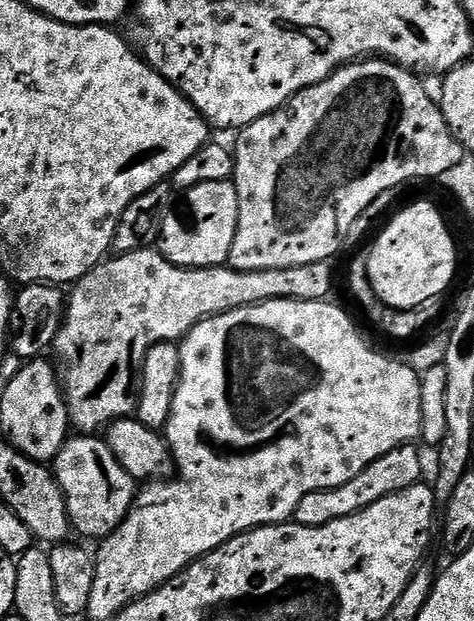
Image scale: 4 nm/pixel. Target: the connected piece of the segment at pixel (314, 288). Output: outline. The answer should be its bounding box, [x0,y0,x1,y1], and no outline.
[52,248,334,434]

